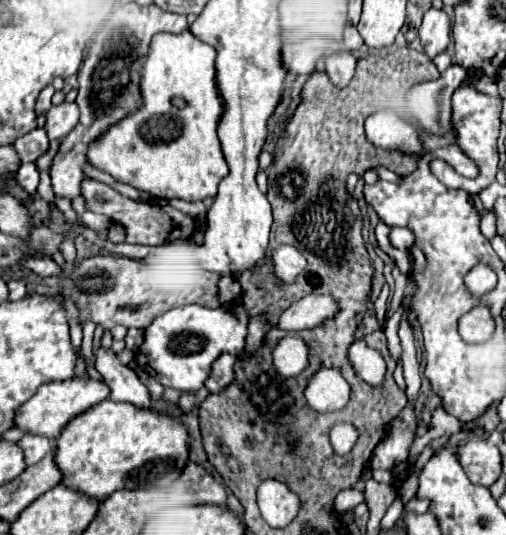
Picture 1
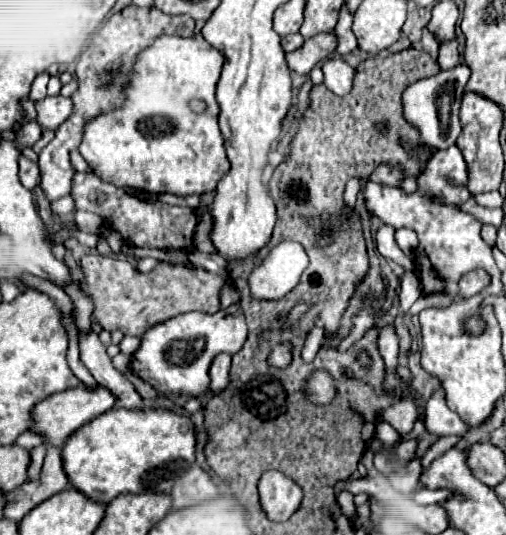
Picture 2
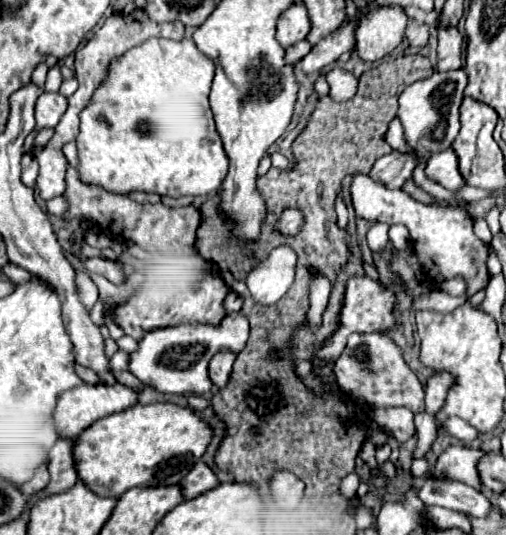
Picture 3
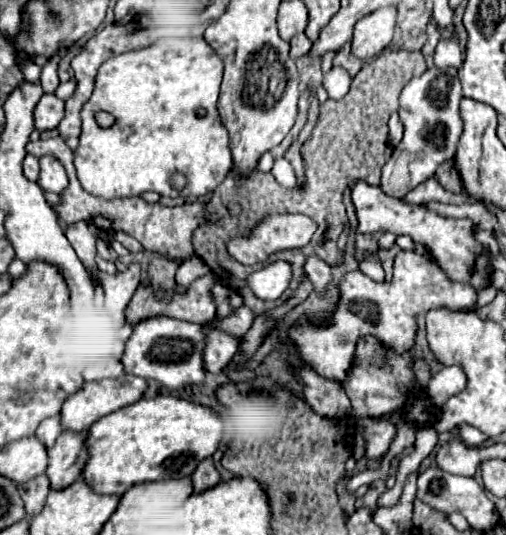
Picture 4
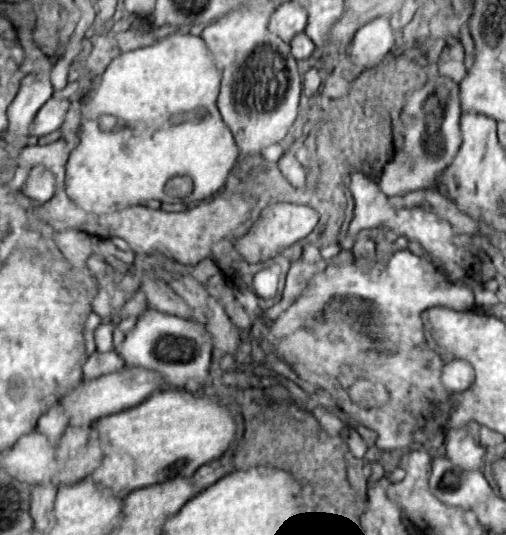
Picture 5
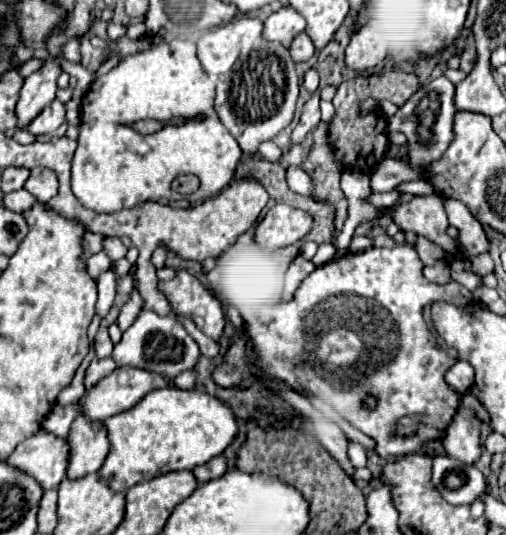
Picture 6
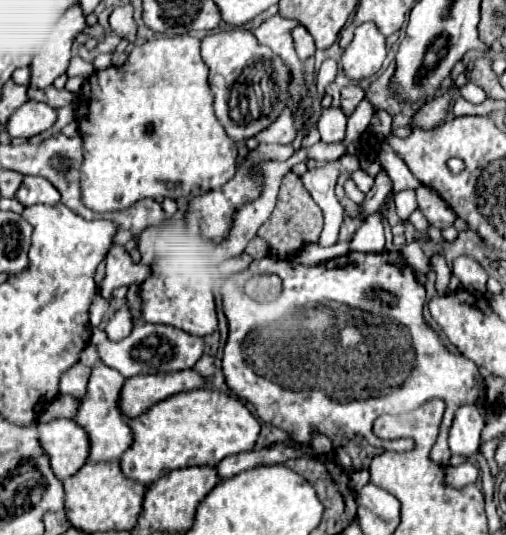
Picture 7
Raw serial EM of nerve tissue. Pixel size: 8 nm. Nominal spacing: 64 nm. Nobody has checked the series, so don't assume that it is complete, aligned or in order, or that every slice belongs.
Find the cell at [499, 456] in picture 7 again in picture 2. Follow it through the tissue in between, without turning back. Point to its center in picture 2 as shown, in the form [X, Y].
[441, 422]

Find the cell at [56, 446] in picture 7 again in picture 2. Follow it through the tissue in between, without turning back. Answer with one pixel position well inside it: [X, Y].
[7, 467]

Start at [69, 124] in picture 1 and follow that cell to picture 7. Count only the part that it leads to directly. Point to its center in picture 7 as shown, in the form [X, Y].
[34, 118]

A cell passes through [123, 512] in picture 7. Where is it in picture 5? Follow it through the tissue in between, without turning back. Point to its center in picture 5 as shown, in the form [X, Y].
[82, 517]

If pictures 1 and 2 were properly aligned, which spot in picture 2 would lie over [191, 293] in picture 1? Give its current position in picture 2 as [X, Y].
[191, 299]

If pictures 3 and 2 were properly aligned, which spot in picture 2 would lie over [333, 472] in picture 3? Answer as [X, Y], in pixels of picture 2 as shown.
[333, 477]

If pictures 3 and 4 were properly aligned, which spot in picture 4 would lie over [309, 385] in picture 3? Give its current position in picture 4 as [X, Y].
[311, 386]

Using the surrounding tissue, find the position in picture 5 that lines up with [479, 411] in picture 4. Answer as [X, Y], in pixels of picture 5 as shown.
[484, 408]

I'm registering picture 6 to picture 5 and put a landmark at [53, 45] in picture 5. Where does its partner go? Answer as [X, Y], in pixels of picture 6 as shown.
[56, 45]

